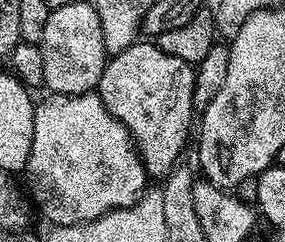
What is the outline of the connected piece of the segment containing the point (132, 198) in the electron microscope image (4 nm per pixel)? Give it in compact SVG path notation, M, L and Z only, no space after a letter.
M96 92L52 94L44 103L36 106L34 144L30 144L27 174L28 186L32 189L31 201L52 226L77 226L111 210L132 206L141 198L150 182L130 132L117 118L110 116Z

